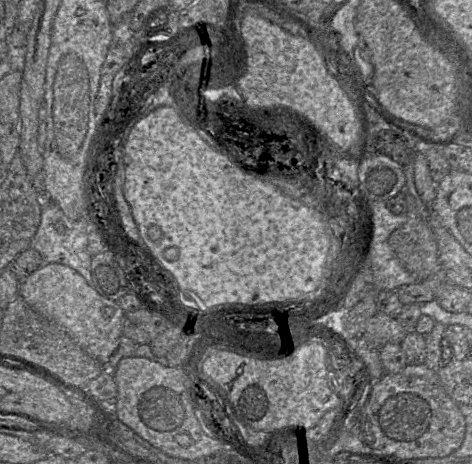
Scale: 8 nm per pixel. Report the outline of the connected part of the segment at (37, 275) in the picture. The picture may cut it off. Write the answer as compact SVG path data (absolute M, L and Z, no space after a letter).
M44 263L19 281L19 295L37 313L63 328L91 357L106 366L120 344L124 310L117 301L102 296L73 268Z

